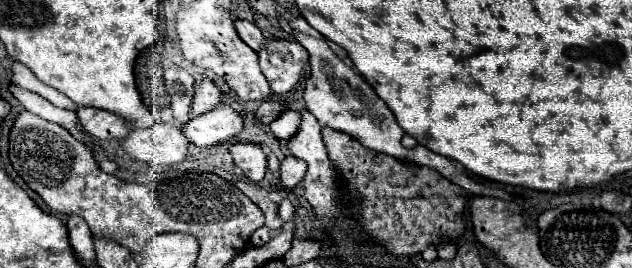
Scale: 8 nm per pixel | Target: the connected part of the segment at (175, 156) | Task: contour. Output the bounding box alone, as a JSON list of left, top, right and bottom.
[122,120,188,164]

